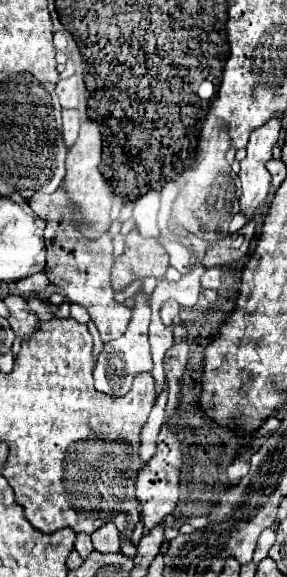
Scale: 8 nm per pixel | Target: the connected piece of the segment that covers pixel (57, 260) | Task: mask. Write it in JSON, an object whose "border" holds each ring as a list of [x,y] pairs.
{"border":[[[59,188],[55,194],[41,196],[41,200],[31,198],[29,206],[31,210],[47,222],[45,228],[45,246],[47,246],[47,278],[51,284],[63,288],[65,298],[73,304],[79,304],[87,308],[91,322],[97,326],[101,340],[107,344],[115,338],[119,338],[129,320],[131,320],[131,310],[125,308],[123,304],[115,302],[115,292],[111,288],[109,272],[113,266],[113,244],[107,234],[103,234],[97,242],[85,240],[83,234],[75,228],[71,228],[71,208],[67,206],[67,192]]]}

